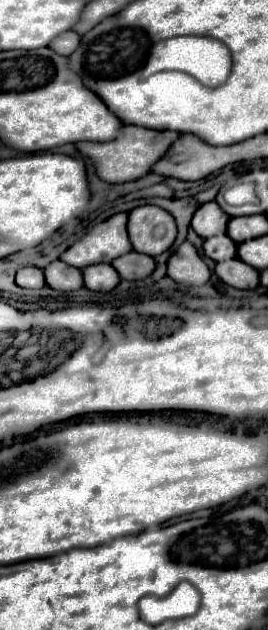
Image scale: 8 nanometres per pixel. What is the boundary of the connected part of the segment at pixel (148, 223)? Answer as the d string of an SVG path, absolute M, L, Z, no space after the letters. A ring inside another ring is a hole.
M141 205L129 213L129 239L137 253L157 257L165 253L177 237L173 215L155 205Z

